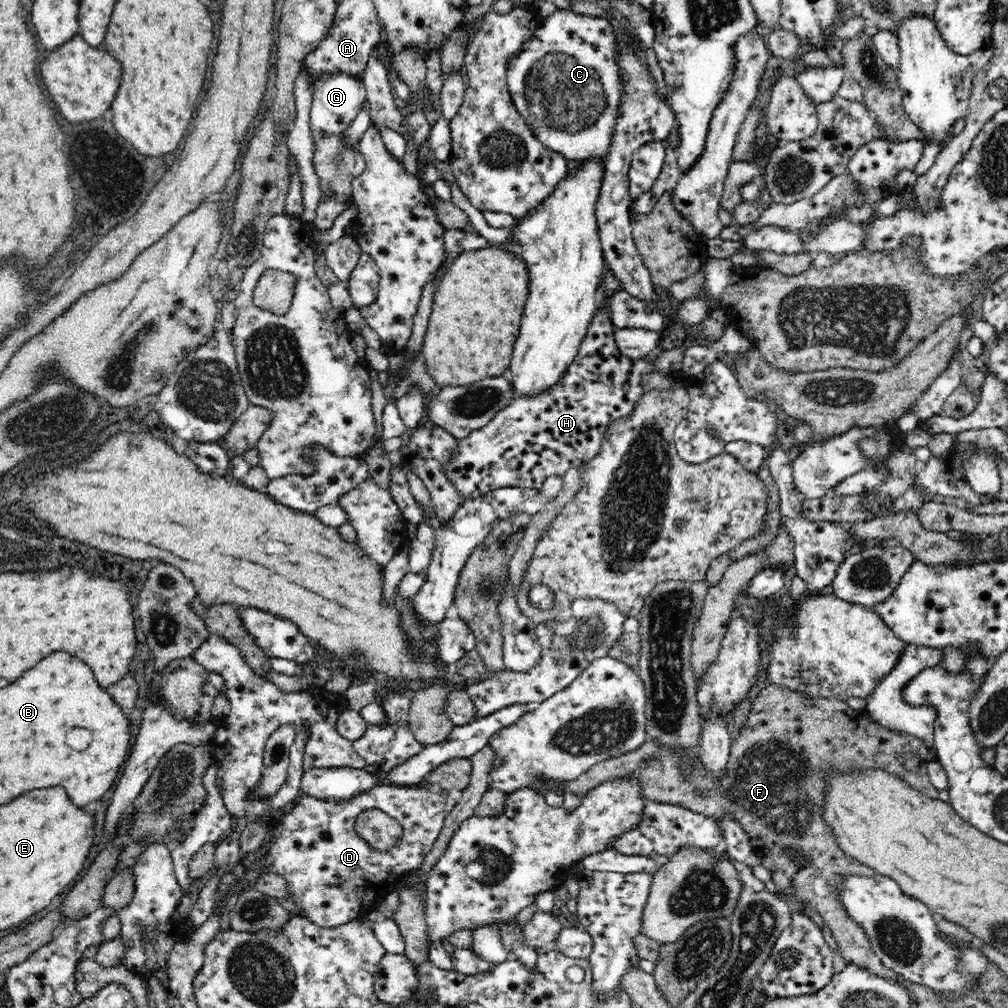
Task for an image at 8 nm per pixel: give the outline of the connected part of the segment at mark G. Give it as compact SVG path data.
M325 73L312 82L313 99L309 121L311 128L311 142L313 154L311 162L315 174L318 175L321 195L313 223L320 230L329 229L339 214L350 208L352 179L366 171L366 161L359 153L359 147L352 147L344 141L344 132L348 130L350 122L356 118L362 103L367 100L367 92L361 77L351 77L343 73Z

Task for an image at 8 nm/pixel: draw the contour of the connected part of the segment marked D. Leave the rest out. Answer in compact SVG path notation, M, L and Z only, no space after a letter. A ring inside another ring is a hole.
M378 784L370 787L370 790L363 791L362 794L354 795L351 799L347 800L321 799L308 795L300 797L300 802L294 806L294 810L292 810L290 814L284 812L284 816L272 826L274 844L272 844L270 850L266 852L266 866L268 866L268 870L270 870L272 874L281 877L287 885L287 891L284 892L284 896L275 900L282 906L282 909L285 909L287 913L290 914L290 916L297 915L298 917L303 917L306 921L318 926L319 929L334 929L338 926L353 922L355 919L358 920L360 916L365 916L367 913L370 913L370 911L375 910L384 898L384 895L389 894L391 889L396 888L396 886L402 882L406 874L410 874L410 872L417 871L421 868L422 864L425 862L426 854L430 853L434 842L437 842L438 834L441 833L445 818L453 812L453 809L456 808L456 804L457 795L454 793L437 791L426 785L407 787L406 785ZM370 809L380 809L382 812L395 818L402 825L403 831L399 837L399 842L396 843L394 847L388 848L387 851L378 851L376 848L370 847L366 839L358 834L356 827L357 818L361 813Z

